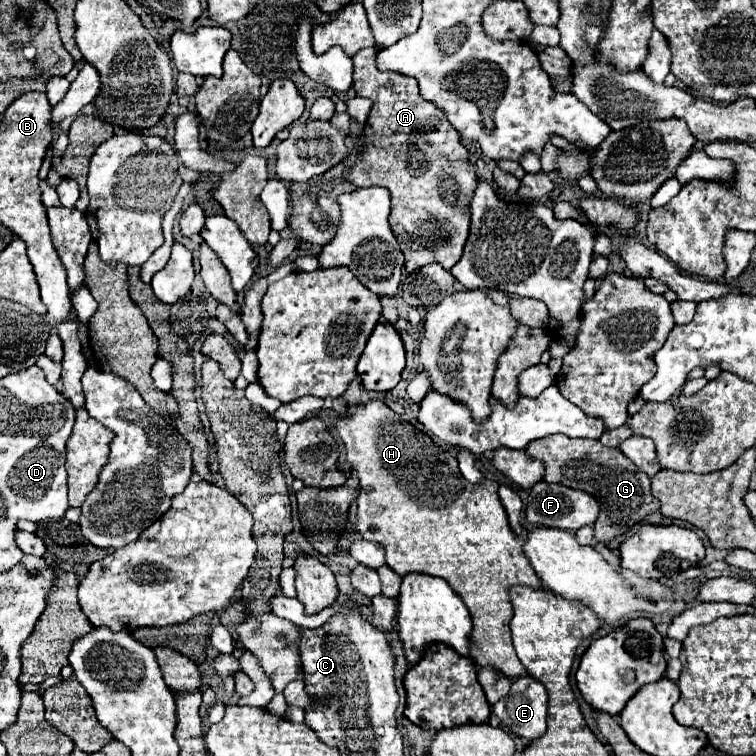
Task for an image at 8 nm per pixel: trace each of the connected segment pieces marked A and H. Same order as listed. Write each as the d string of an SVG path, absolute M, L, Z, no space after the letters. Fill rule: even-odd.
M362 49L354 57L354 89L356 95L368 97L374 101L368 121L361 132L358 146L350 135L350 117L347 113L335 113L332 123L344 131L348 155L354 163L348 179L356 183L358 188L380 186L392 193L392 213L390 213L390 227L400 243L400 249L406 257L406 271L420 269L428 263L440 263L444 269L452 269L458 259L462 257L464 243L468 239L470 227L470 201L476 191L476 173L472 163L468 161L468 151L462 145L458 133L452 129L444 113L434 107L432 103L424 101L418 93L418 83L414 77L406 77L400 73L382 73L376 69L374 63L374 49ZM426 229L438 229L442 237L438 241L426 241Z
M372 399L368 403L350 405L348 415L340 415L334 427L344 441L346 465L358 473L358 511L356 529L368 539L386 549L386 565L398 573L430 573L448 581L448 585L460 595L472 617L470 633L470 657L480 667L496 667L510 679L520 677L526 669L516 657L510 639L512 605L508 589L512 585L542 587L530 561L524 557L524 537L512 533L506 511L498 499L498 483L484 479L482 483L470 483L458 471L458 461L452 451L438 447L424 431L412 423L402 421L384 401Z

